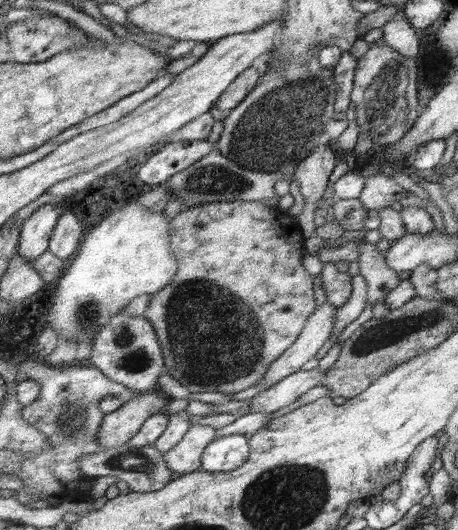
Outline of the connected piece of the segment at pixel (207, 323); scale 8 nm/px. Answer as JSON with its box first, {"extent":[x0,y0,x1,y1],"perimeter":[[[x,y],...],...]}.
{"extent":[144,201,316,393],"perimeter":[[[230,201],[230,202],[210,202],[194,205],[188,211],[184,211],[174,217],[171,223],[171,252],[177,257],[177,267],[179,267],[174,279],[165,289],[152,294],[152,299],[144,318],[148,318],[155,332],[159,337],[162,351],[165,352],[166,373],[180,381],[190,392],[204,393],[204,391],[220,391],[220,393],[238,393],[248,387],[255,386],[262,377],[269,371],[269,367],[276,359],[280,358],[301,336],[305,328],[305,323],[316,309],[316,299],[314,299],[314,279],[303,267],[302,260],[302,235],[298,231],[294,217],[283,213],[278,209],[266,207],[262,201]]]}

